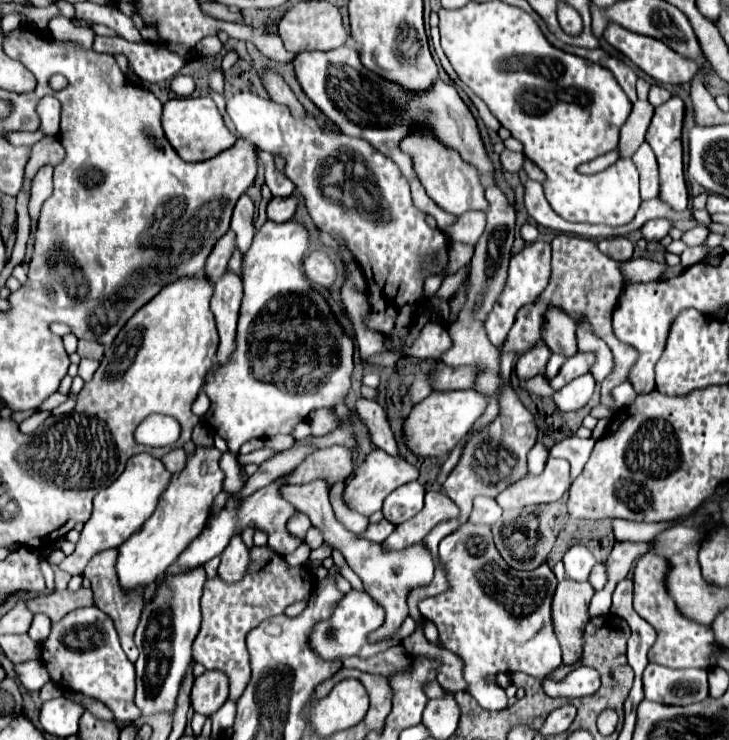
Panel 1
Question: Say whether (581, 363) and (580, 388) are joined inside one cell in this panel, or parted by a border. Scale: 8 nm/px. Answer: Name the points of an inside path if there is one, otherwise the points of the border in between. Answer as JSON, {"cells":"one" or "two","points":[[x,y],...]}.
{"cells":"two","points":[[555,391],[562,389],[563,387],[565,387],[565,385],[568,385],[571,381],[574,381],[577,377],[586,375],[588,372],[590,372]]}

